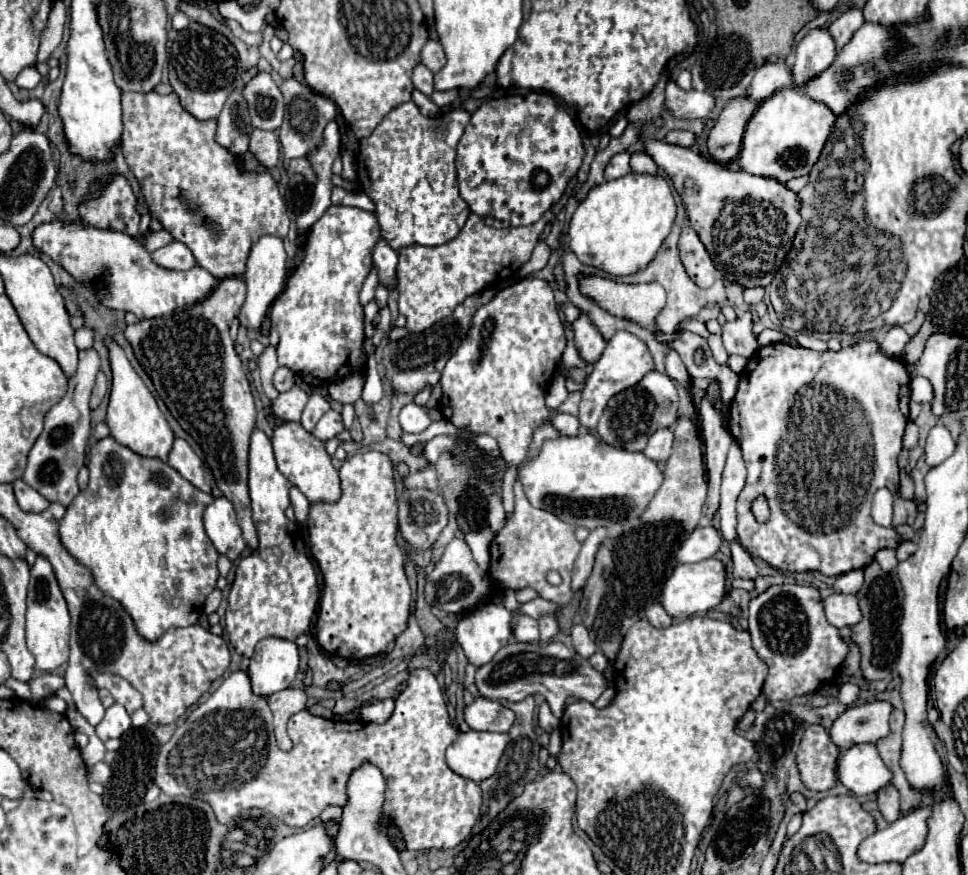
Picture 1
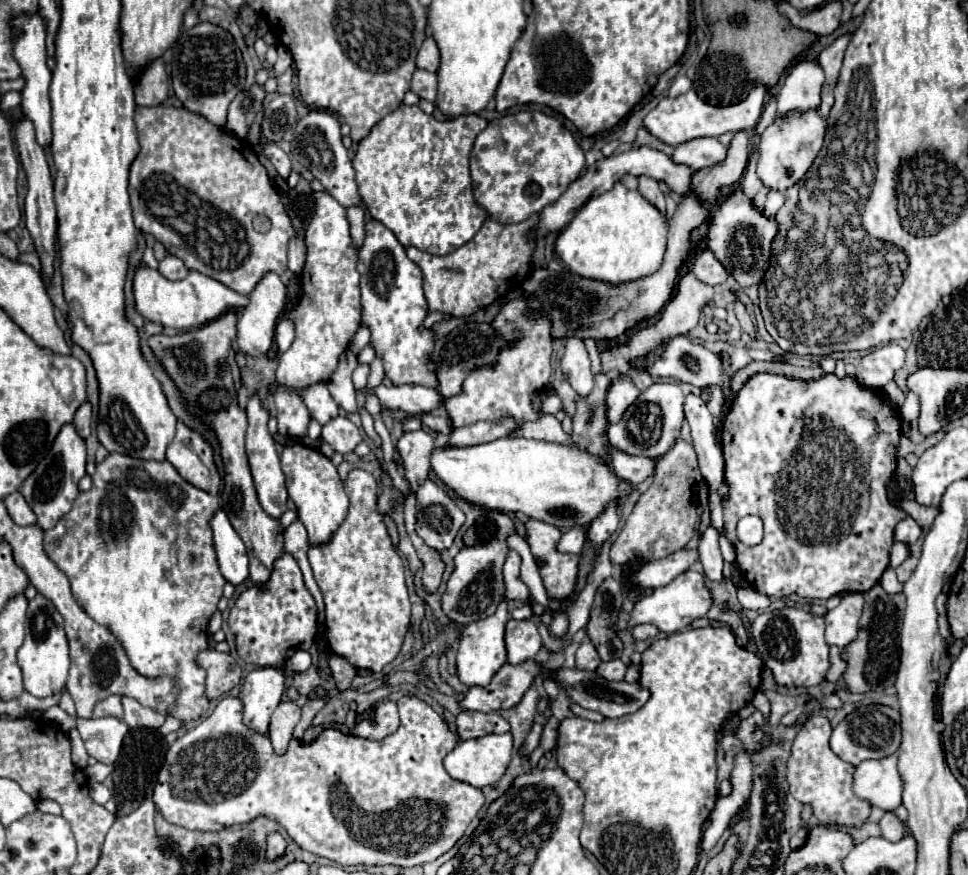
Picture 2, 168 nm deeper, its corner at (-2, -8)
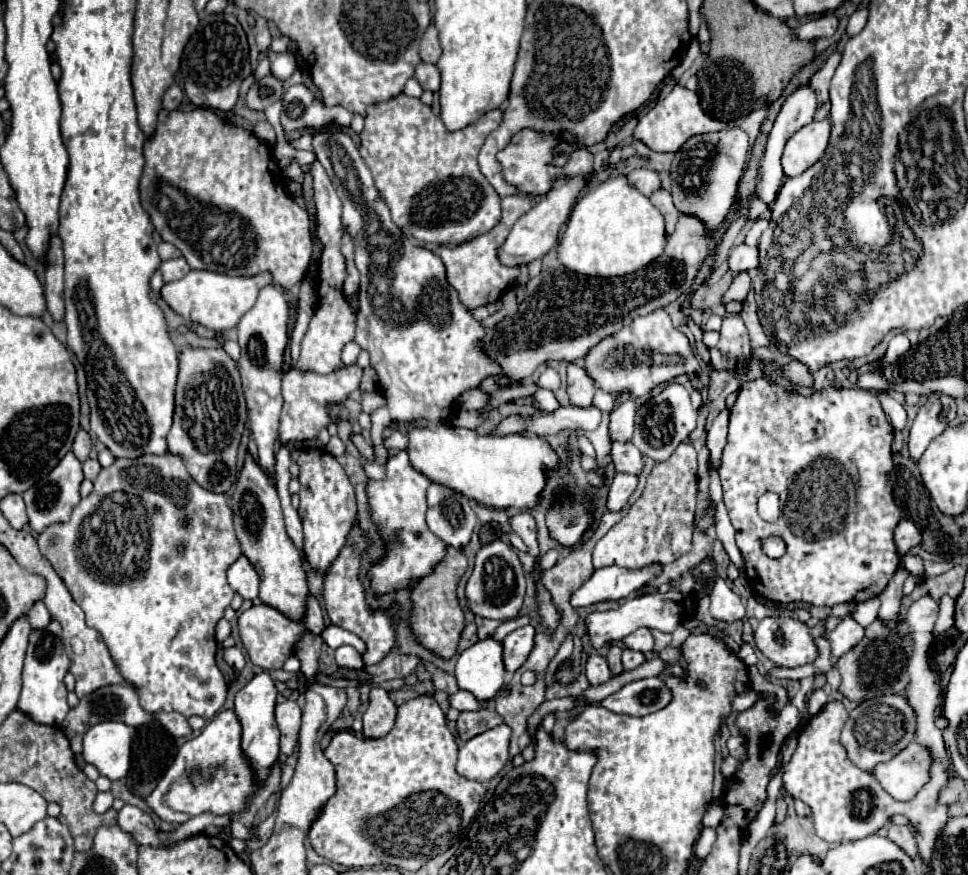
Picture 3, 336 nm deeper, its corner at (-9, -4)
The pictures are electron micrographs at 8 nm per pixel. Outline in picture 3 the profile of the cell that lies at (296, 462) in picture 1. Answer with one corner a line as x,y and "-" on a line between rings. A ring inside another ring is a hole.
306,449
298,457
300,465
300,507
298,515
304,529
304,555
308,565
324,577
340,549
348,541
348,531
356,521
356,497
354,489
342,469
342,465
320,449

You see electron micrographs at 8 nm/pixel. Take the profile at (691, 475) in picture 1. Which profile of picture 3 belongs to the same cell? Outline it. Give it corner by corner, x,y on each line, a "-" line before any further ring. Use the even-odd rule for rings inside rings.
690,441
678,445
670,459
656,463
648,475
644,493
628,513
596,543
594,547
594,569
618,565
626,569
644,569
652,563
672,563
680,555
690,551
692,543
692,521
698,503
698,463
696,451

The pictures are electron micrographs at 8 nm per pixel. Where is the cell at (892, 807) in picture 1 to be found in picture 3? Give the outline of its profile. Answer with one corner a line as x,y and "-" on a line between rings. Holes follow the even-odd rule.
890,825
890,829
888,829
888,839
894,841
894,843
896,843
902,851
906,851
912,859
918,855
914,829
912,829
910,825

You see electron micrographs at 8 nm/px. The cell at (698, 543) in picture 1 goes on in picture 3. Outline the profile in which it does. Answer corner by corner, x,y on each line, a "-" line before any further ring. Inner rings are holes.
658,563
644,567
640,571
632,571
624,567
598,569
586,583
582,583
576,591
570,593
570,605
574,609
582,609
602,601
620,601
632,595
634,591
638,591
654,575
658,575
660,569
662,567

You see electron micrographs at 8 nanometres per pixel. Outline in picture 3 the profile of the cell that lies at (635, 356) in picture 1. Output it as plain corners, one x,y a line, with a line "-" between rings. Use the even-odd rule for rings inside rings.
628,399
618,403
618,407
608,415
608,437
610,441
630,441
634,433
634,413
636,401

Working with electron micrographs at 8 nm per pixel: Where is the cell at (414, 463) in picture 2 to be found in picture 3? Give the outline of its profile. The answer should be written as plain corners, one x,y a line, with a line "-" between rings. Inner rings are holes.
402,449
396,457
390,457
392,465
386,469
386,477
380,481
368,479
366,495
368,495
368,515
370,521
378,527
380,537
384,539
386,553
380,561
376,561
370,571
370,587
376,595
394,593
402,589
412,589
414,581
424,579
434,573
436,565
446,557
446,543
440,537
434,537
426,525
426,489
430,487
430,479
418,473
410,461
408,453

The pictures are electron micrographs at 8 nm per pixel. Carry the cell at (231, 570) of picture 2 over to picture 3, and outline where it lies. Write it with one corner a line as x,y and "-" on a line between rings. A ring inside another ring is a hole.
240,557
234,565
230,565
228,569
228,585
242,597
248,601
254,601
258,597
258,583
260,577
254,571
254,567
250,565
250,561
246,557

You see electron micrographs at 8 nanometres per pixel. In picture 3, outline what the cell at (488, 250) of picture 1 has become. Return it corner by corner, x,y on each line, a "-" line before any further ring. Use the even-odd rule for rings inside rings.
504,197
502,199
502,221
490,229
490,233
484,233
482,237
476,237
464,245
458,245
454,249
450,247
438,247
434,249
434,253
438,253
446,265
446,277
448,283
460,293
460,299
464,305
468,305
470,309
476,309
480,305
488,305
494,303
518,277
518,267
504,267
498,259
498,247
504,243
506,235
510,233
512,225
516,223
518,217
522,217
528,209
532,207
530,199
524,197

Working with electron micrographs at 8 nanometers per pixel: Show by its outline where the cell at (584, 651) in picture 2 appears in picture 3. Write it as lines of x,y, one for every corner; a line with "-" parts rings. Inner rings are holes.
590,655
588,661
586,661
586,677
588,677
588,681
590,681
592,685
602,685
602,683
606,683
606,681
612,677
606,659
600,657
600,655

